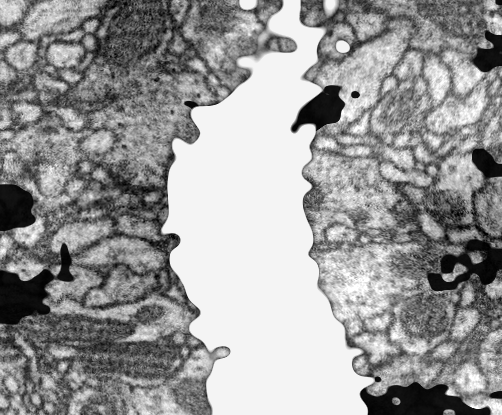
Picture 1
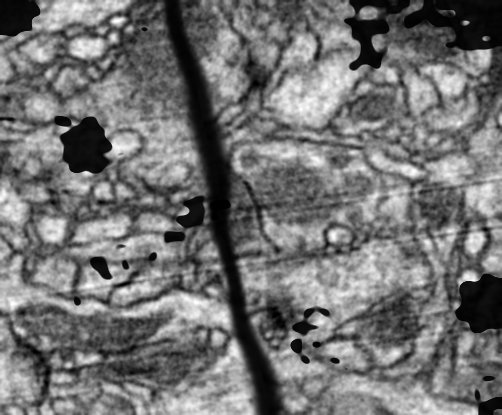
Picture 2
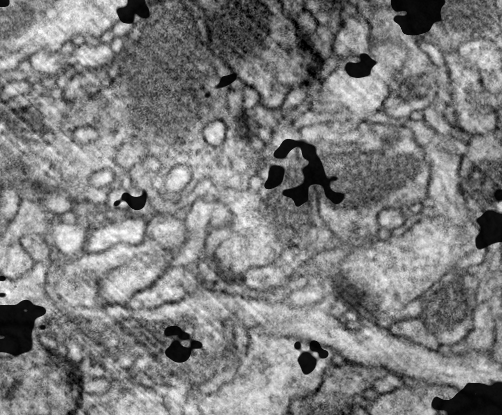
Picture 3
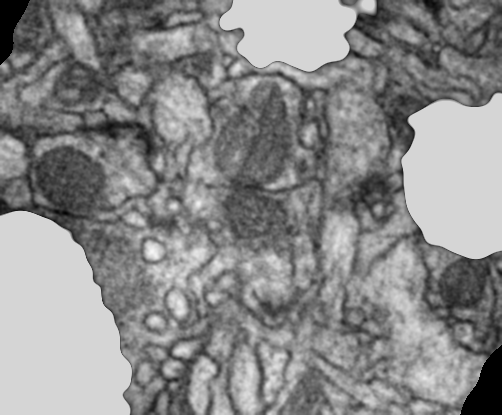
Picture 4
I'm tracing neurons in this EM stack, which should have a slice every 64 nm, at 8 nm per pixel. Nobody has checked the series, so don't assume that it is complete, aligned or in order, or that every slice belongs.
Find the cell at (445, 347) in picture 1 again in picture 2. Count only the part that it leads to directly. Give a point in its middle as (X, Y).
(405, 370)

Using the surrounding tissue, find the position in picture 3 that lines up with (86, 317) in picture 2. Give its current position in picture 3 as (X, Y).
(111, 324)

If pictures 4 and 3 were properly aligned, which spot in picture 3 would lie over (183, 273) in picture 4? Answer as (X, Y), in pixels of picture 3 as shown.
(207, 170)

